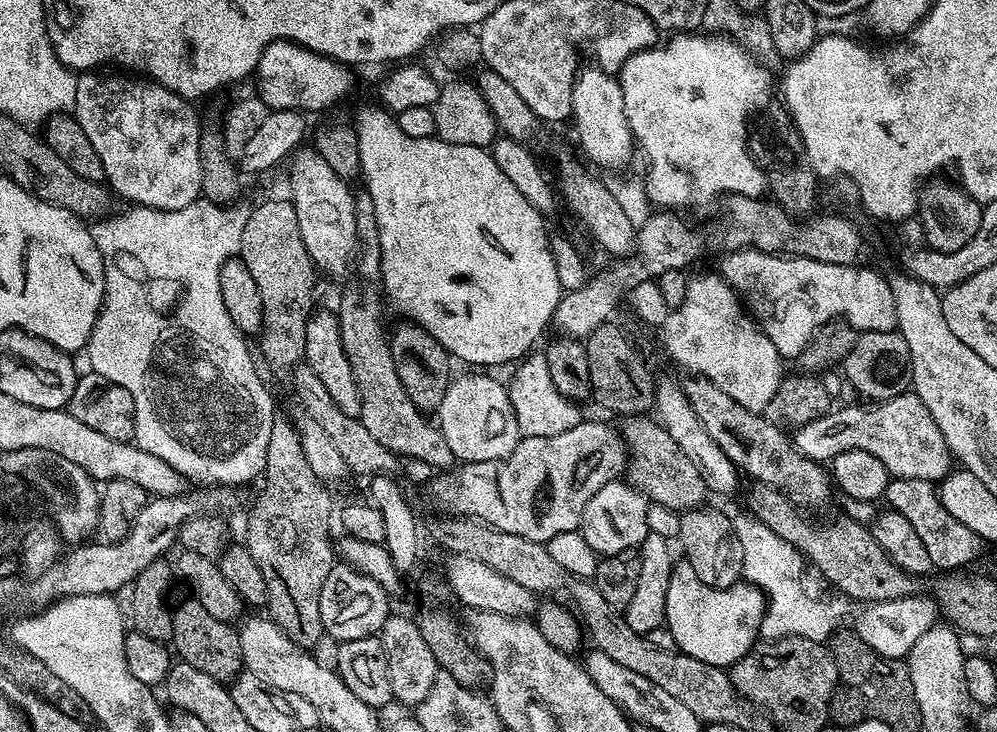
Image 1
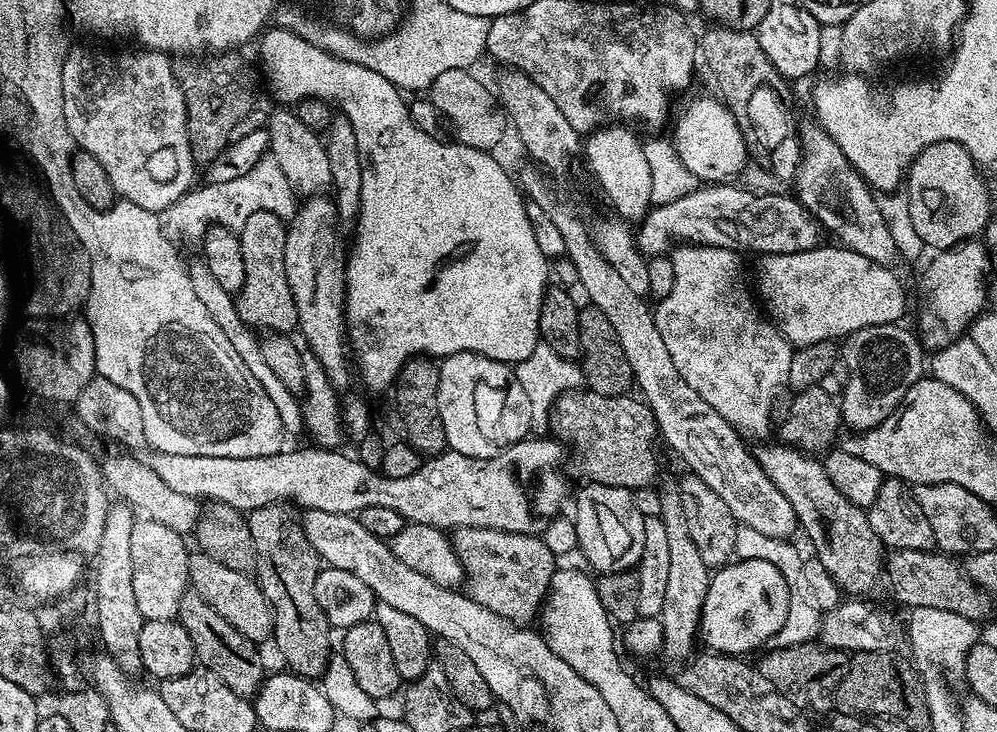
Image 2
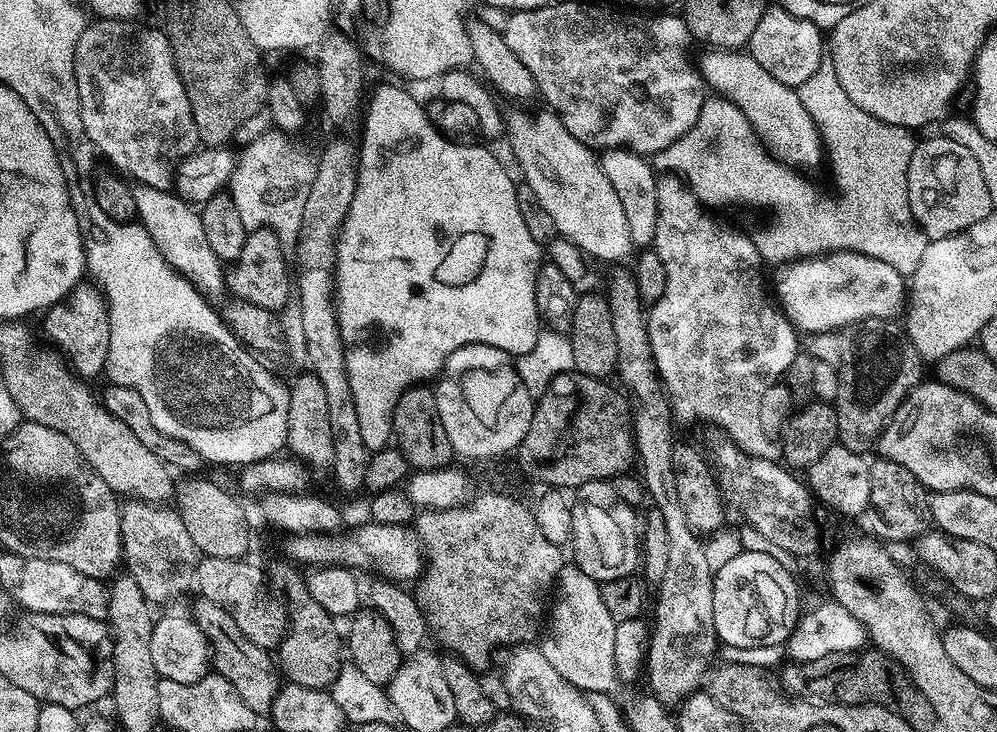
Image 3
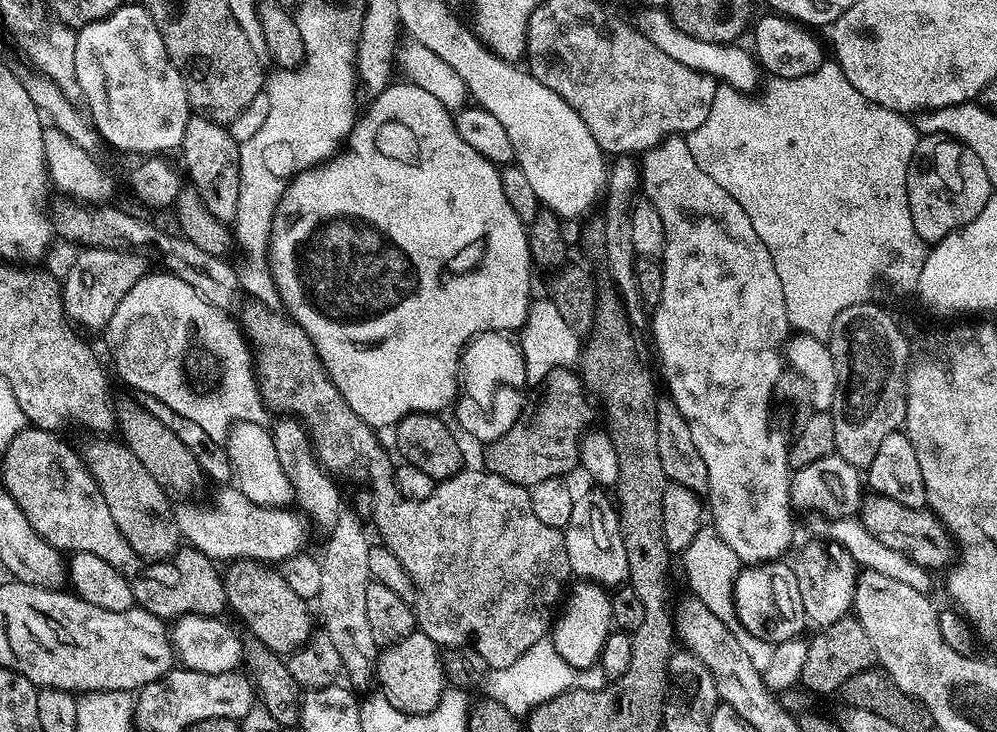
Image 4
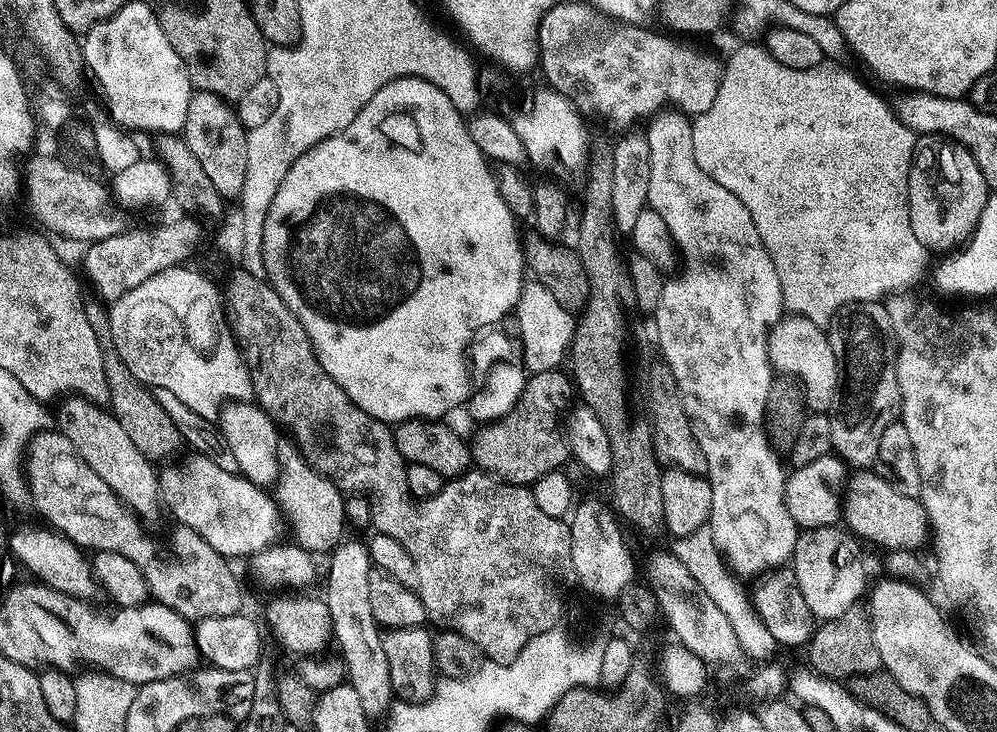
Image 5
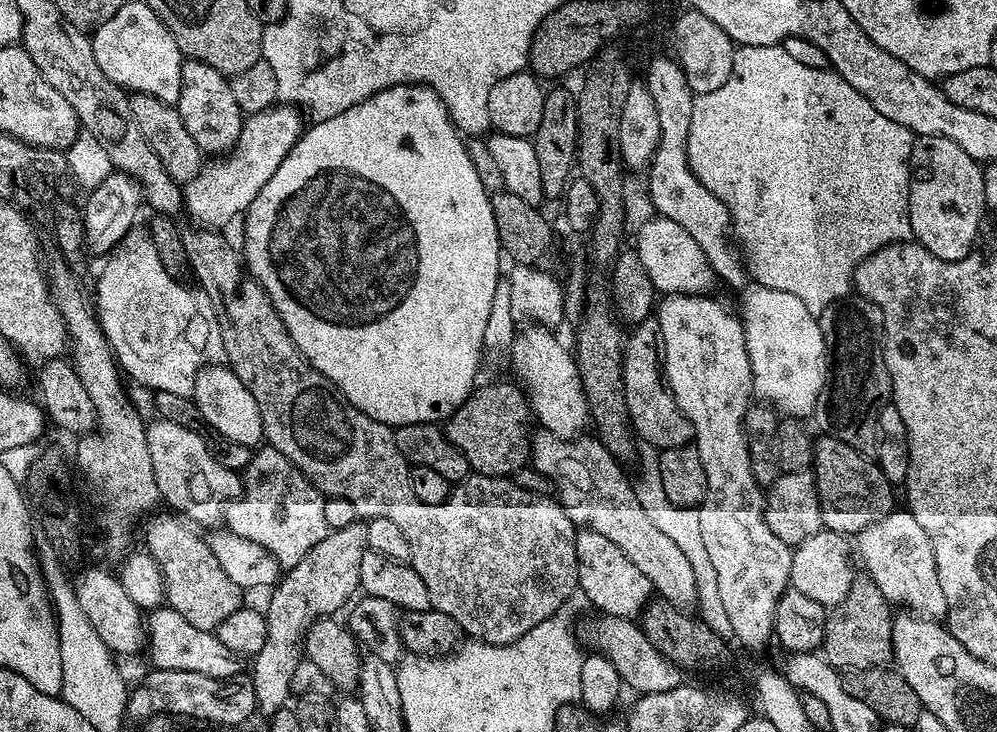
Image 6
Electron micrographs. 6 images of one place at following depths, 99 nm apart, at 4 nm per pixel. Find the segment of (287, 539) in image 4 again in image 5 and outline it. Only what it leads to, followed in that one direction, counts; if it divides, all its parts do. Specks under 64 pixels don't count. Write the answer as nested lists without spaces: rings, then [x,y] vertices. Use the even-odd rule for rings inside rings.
[[[188,456],[177,464],[165,463],[158,472],[159,499],[172,511],[177,525],[194,530],[218,555],[249,558],[277,538],[278,509],[263,487],[252,484],[239,471],[227,472],[208,456]]]

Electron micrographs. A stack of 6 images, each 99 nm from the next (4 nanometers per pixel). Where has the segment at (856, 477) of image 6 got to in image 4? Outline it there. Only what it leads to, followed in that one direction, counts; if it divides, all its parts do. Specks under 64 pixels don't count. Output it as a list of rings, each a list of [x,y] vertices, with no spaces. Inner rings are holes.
[[[872,494],[869,497],[864,504],[862,521],[866,530],[876,536],[883,545],[890,546],[892,550],[898,550],[899,553],[916,562],[918,566],[929,570],[944,567],[947,569],[953,563],[951,562],[952,548],[954,552],[953,536],[935,512],[924,508],[907,508],[885,496]]]

